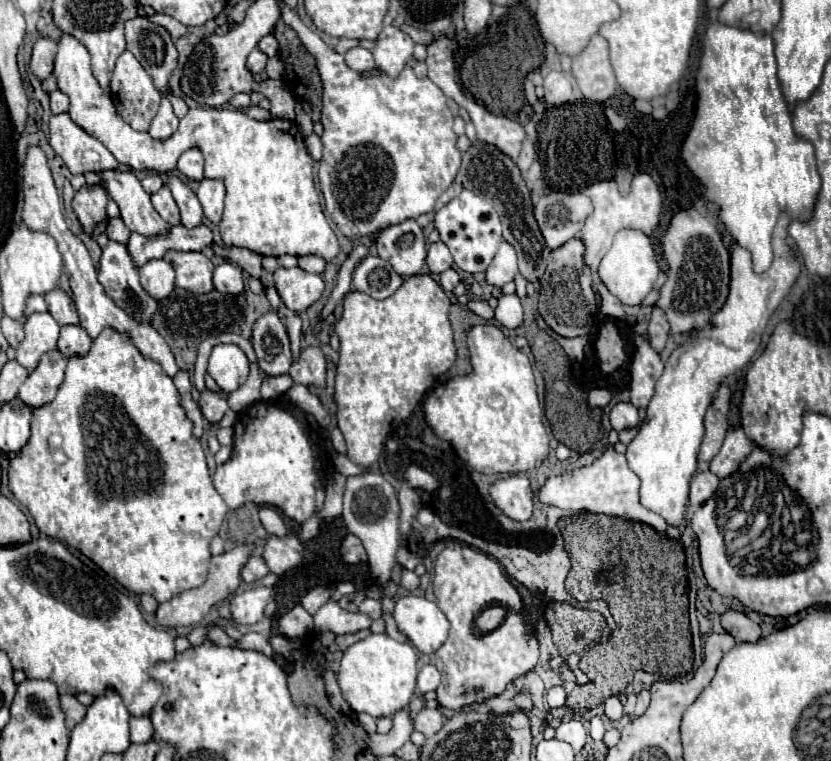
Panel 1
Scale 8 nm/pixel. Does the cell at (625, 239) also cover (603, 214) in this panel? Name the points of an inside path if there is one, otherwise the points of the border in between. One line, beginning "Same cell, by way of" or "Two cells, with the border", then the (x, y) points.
Two cells, with the border (611, 292), (602, 282), (598, 274), (598, 268), (602, 258), (611, 248), (614, 236), (621, 229), (632, 229), (639, 230), (650, 237)

